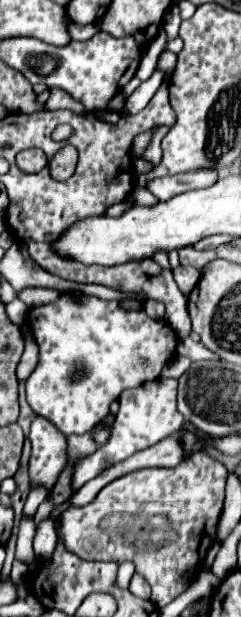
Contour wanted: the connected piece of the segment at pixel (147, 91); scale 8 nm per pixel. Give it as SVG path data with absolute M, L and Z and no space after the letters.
M159 69L154 70L154 74L152 74L146 82L142 82L142 84L136 88L136 92L126 100L124 112L128 112L128 114L138 114L138 112L150 102L150 98L156 94L156 90L158 90L158 86L162 84L162 80L164 80L162 72Z

